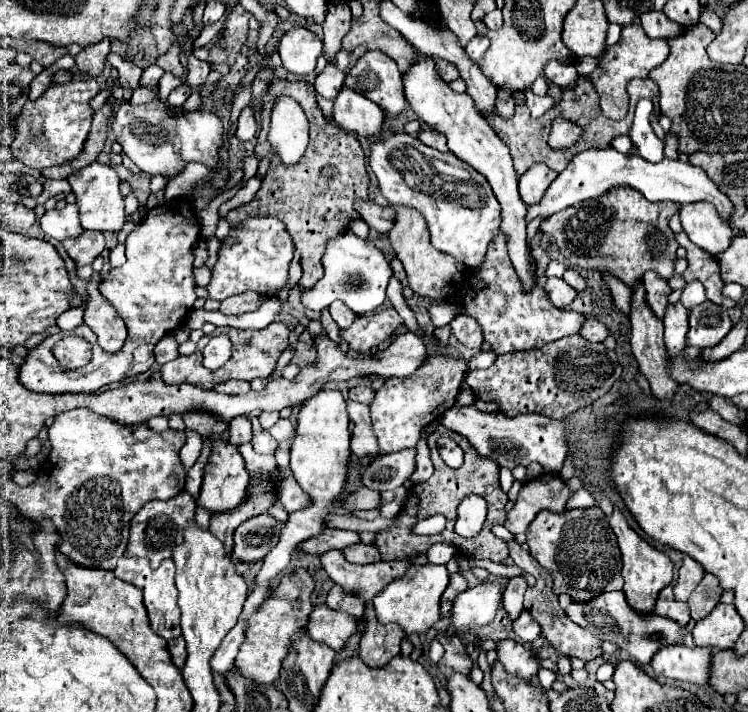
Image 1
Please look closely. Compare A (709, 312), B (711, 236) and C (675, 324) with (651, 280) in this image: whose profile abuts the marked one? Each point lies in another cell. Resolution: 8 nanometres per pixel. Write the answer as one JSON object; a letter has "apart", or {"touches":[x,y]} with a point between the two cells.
{"A":"apart","B":"apart","C":{"touches":[664,312]}}

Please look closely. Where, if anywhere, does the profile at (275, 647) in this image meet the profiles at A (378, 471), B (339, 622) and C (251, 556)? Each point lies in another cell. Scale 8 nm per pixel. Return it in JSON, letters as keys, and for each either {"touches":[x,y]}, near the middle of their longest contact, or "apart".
{"A":"apart","B":{"touches":[308,617]},"C":"apart"}

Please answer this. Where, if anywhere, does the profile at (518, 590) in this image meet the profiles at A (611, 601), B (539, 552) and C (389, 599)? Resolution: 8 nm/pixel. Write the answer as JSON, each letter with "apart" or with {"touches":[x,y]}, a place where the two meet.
{"A":"apart","B":"apart","C":"apart"}

